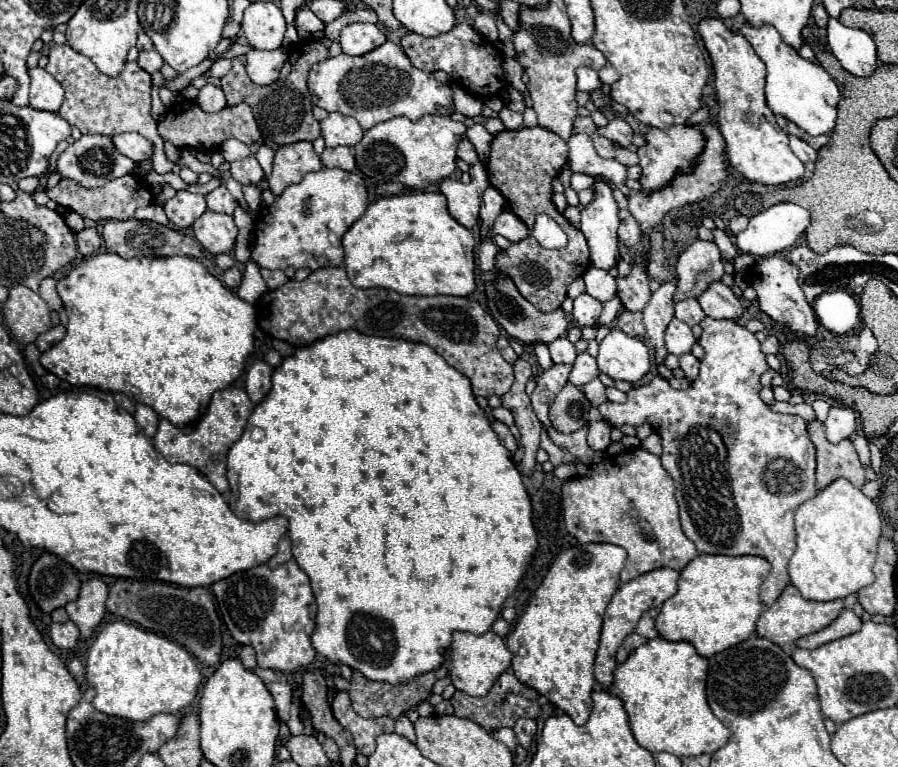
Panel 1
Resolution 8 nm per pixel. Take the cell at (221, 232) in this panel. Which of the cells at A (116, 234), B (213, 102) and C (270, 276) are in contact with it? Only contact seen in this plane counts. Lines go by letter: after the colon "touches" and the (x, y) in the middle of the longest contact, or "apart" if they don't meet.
A: touches (200, 244)
B: apart
C: apart

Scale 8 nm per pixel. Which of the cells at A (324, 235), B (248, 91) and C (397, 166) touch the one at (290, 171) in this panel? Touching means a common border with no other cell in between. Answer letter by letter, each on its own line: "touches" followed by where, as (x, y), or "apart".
A: touches (300, 180)
B: touches (294, 142)
C: apart

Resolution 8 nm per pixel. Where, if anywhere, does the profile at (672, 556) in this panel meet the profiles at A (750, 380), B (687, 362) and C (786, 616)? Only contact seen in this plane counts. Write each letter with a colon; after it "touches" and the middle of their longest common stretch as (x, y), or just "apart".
A: touches (677, 506)
B: apart
C: apart

